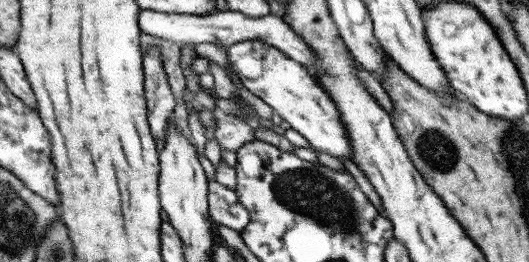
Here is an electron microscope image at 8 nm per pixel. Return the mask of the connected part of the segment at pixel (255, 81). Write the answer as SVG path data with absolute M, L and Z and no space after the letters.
M240 41L237 44L226 46L225 51L229 66L235 73L235 76L239 78L241 85L249 91L249 93L267 104L274 114L279 115L281 120L289 124L290 129L295 130L299 135L303 136L310 147L317 151L327 153L327 155L331 155L337 159L339 159L339 157L346 157L352 161L347 132L345 132L345 126L341 124L341 118L339 118L335 104L333 104L331 98L323 92L323 88L317 84L316 77L311 75L308 69L305 69L305 67L297 63L297 61L288 59L285 54L275 49L275 47L265 45L260 41Z

